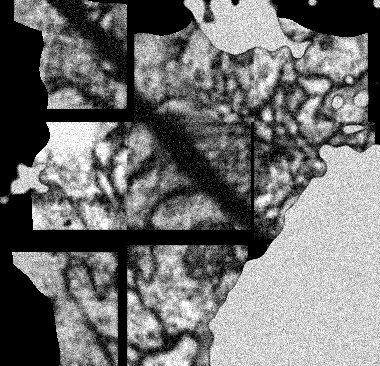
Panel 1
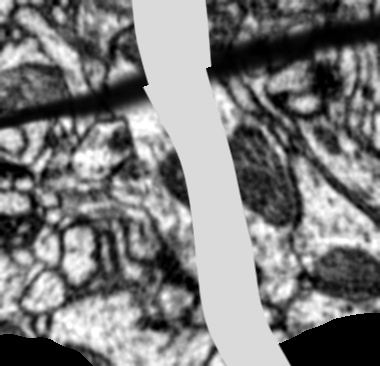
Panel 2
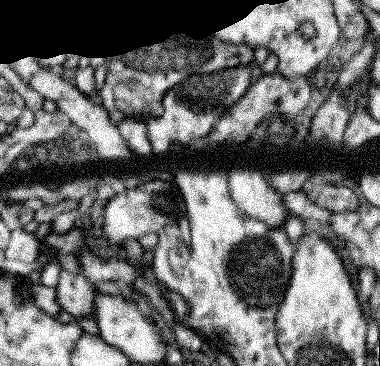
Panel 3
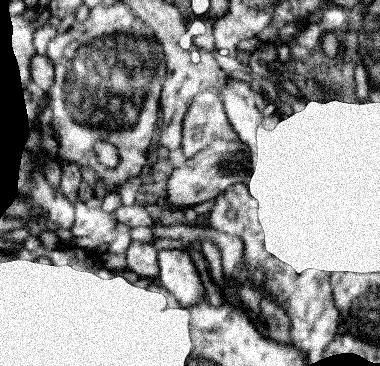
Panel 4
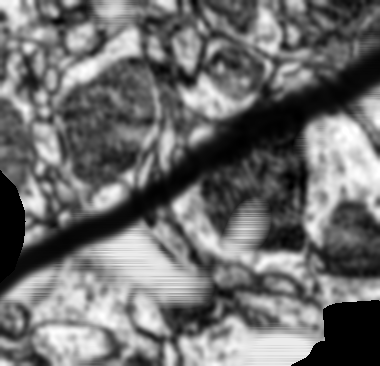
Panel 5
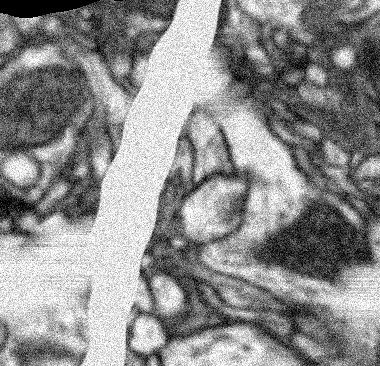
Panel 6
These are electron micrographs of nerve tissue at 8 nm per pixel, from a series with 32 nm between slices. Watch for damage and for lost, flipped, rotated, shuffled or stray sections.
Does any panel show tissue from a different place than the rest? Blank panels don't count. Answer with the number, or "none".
1

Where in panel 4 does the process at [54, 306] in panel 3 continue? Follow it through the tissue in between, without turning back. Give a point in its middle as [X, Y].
[114, 262]

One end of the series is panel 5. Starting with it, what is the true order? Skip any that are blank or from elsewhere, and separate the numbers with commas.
5, 6, 2, 4, 3

